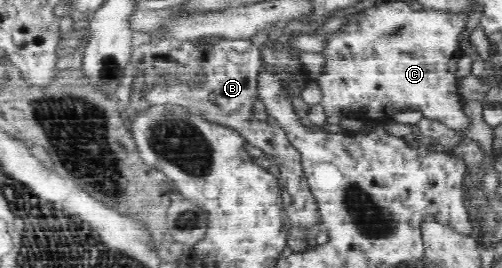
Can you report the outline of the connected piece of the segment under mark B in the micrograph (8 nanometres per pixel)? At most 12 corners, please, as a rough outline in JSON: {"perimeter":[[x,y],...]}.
{"perimeter":[[207,44],[203,86],[163,79],[150,106],[177,104],[233,129],[277,164],[293,227],[319,216],[300,152],[252,115],[261,47]]}

